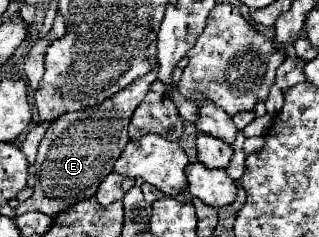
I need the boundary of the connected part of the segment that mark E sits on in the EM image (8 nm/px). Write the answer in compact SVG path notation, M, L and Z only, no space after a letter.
M156 40L150 42L146 52L148 52L148 60L152 62L152 70L146 76L140 76L122 92L110 96L102 104L90 106L80 112L70 112L50 124L38 146L38 156L34 162L36 168L34 192L28 200L16 206L16 216L30 210L38 210L54 216L58 212L64 212L78 200L86 200L96 194L100 182L112 172L114 160L122 154L122 148L128 144L128 122L132 112L150 92L150 84L158 78Z

